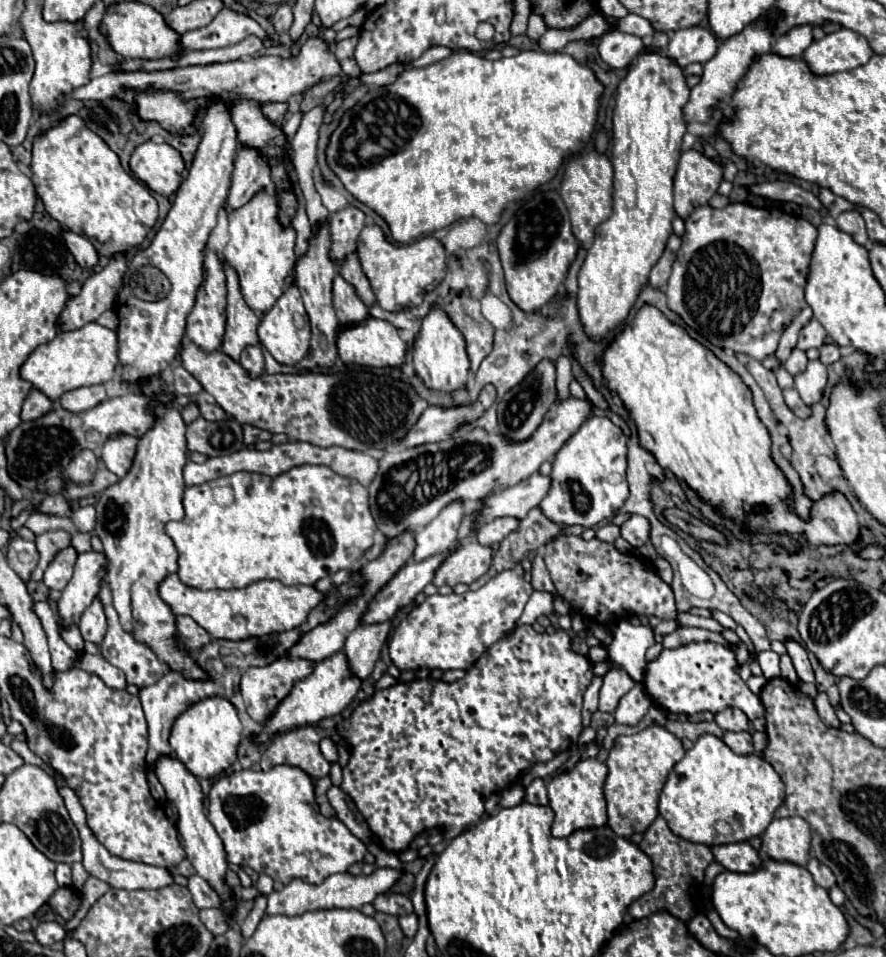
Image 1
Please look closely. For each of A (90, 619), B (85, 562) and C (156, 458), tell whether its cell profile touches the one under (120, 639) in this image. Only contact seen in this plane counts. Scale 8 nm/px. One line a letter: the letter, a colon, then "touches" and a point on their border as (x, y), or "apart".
A: touches (106, 618)
B: touches (100, 587)
C: touches (131, 632)

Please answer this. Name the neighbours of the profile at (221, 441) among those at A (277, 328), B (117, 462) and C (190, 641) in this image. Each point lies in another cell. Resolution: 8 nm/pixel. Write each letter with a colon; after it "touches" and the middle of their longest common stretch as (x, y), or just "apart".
A: apart
B: apart
C: apart

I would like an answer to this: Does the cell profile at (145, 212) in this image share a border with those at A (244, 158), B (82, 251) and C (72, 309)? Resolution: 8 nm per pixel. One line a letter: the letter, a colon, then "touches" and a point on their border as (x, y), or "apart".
A: apart
B: touches (85, 238)
C: touches (117, 252)

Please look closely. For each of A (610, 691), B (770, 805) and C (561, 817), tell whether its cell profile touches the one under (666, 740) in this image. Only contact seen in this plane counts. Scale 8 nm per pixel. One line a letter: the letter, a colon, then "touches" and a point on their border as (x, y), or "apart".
A: apart
B: touches (666, 778)
C: touches (603, 792)

